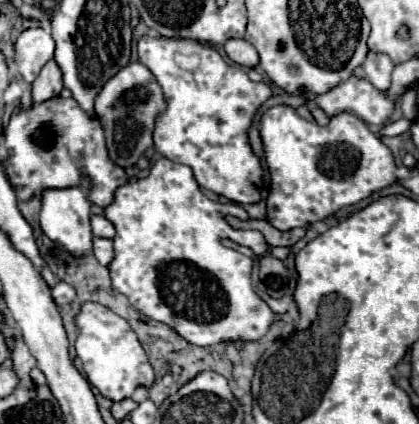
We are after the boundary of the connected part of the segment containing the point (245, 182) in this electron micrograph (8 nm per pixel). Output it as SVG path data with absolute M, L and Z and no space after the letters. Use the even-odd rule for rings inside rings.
M143 37L137 45L137 51L139 51L139 61L147 65L149 71L155 75L167 99L167 109L155 123L155 133L153 133L155 151L171 159L173 163L189 165L193 169L195 181L201 187L221 197L227 197L233 203L261 201L263 167L261 167L261 159L251 149L249 129L253 125L259 107L273 95L271 87L265 83L253 83L241 67L229 65L213 47L201 45L197 41Z

